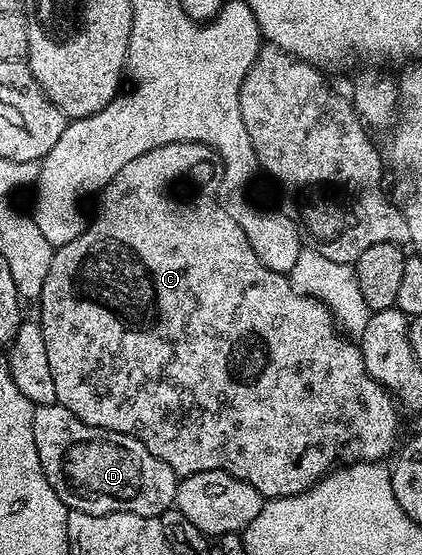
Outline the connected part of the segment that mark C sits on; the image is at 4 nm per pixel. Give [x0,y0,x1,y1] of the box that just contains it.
[37,143,401,499]

